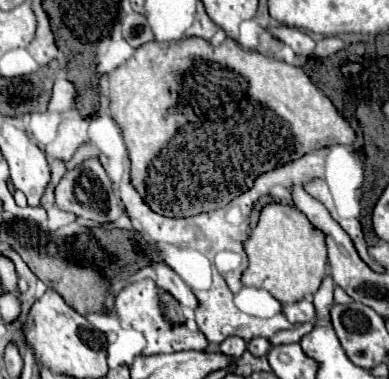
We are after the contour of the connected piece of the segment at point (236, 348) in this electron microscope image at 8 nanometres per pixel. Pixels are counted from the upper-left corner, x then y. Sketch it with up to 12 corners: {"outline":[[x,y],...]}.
{"outline":[[238,336],[226,338],[220,350],[240,358],[246,352],[246,342]]}

